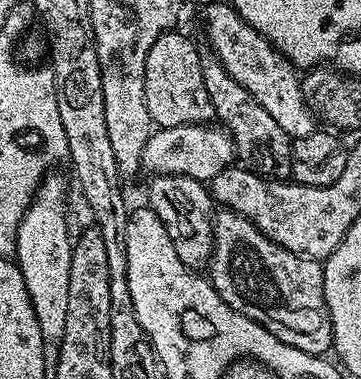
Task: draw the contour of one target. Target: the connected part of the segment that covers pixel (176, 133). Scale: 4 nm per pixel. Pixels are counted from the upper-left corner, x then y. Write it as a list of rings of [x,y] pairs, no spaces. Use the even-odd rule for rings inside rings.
[[[183,124],[173,128],[157,127],[142,150],[140,167],[148,174],[189,176],[211,182],[215,176],[222,174],[222,170],[233,167],[235,160],[236,148],[223,128],[208,124]]]

